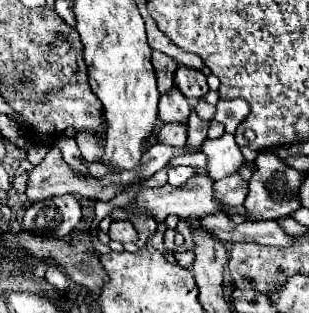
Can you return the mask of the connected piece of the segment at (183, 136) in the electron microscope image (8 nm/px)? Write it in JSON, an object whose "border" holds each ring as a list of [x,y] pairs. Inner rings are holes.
{"border":[[[163,124],[161,130],[157,132],[157,142],[159,144],[169,144],[175,148],[185,146],[187,140],[187,126],[185,124]]]}

